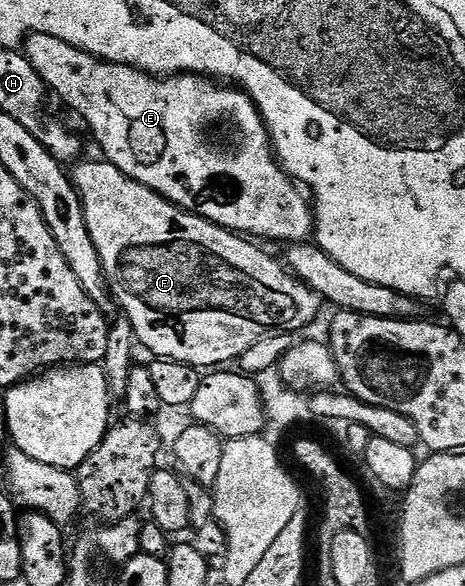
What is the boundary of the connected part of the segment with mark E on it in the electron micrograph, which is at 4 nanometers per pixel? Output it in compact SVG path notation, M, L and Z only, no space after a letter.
M33 33L25 42L25 54L31 61L32 67L39 73L48 90L53 91L72 109L75 113L83 116L85 124L91 128L95 141L104 158L116 165L117 168L127 176L129 181L136 181L145 187L149 187L157 195L164 197L166 201L172 201L180 209L189 213L195 213L206 221L211 221L222 229L230 229L231 232L240 235L250 235L252 238L268 237L271 241L283 241L282 243L303 243L313 233L313 205L305 196L304 190L293 180L291 174L286 173L283 166L279 164L275 150L271 144L271 135L267 132L267 124L263 122L263 114L255 106L251 96L243 92L242 88L232 87L227 83L220 83L218 80L196 75L194 73L181 73L178 75L155 76L143 72L141 69L134 69L128 65L118 65L112 61L102 61L99 57L89 55L69 43L65 39L57 39L53 35L44 33Z

